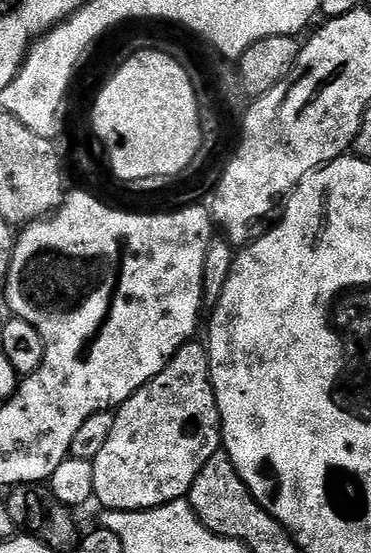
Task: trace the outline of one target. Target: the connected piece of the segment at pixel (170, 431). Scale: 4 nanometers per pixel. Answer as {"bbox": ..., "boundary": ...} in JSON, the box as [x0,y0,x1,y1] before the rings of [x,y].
{"bbox":[93,339,221,513],"boundary":[[[192,339],[182,345],[164,369],[114,410],[113,431],[93,467],[94,500],[113,513],[140,513],[188,496],[205,463],[221,449],[221,426],[215,388],[211,386],[211,354],[206,344]]]}

